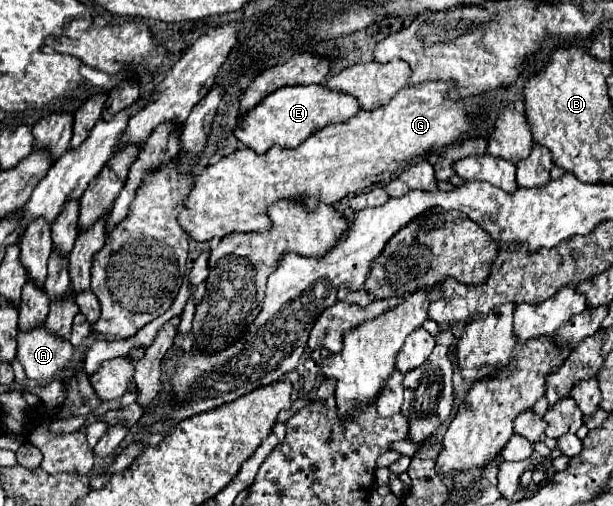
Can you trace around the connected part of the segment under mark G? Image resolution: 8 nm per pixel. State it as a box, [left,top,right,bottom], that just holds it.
[178,80,472,242]

